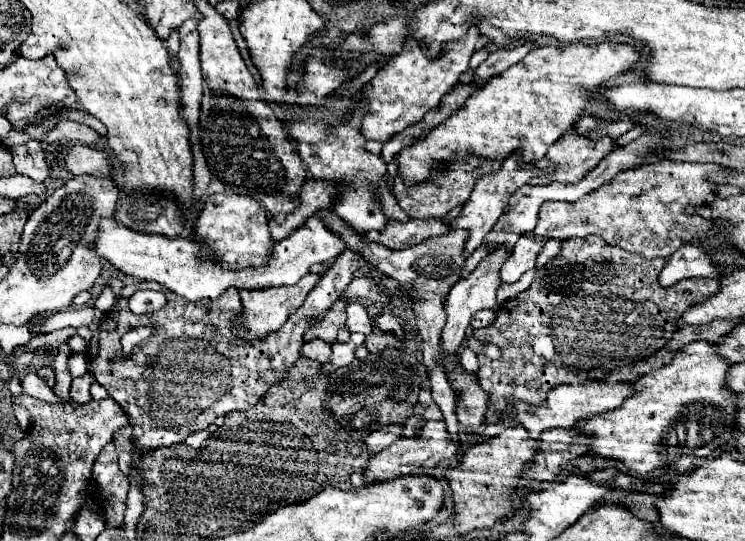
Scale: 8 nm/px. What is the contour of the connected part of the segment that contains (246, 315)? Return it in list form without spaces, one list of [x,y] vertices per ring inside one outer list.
[[[308,273],[292,287],[272,287],[272,289],[260,289],[260,291],[258,289],[256,291],[240,291],[242,311],[232,319],[230,331],[238,339],[242,339],[242,341],[258,341],[258,339],[268,337],[268,333],[280,329],[284,325],[284,321],[304,303],[306,295],[314,289],[318,279],[320,277],[316,273]]]

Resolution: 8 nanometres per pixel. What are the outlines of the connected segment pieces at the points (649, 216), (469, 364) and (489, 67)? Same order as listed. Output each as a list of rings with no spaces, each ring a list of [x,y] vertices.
[[[672,159],[642,165],[640,169],[632,169],[632,173],[616,177],[612,185],[596,189],[596,193],[584,197],[584,201],[546,201],[540,209],[540,221],[534,235],[544,239],[598,235],[608,245],[640,253],[646,259],[670,257],[690,241],[708,237],[718,229],[710,219],[704,219],[698,213],[688,213],[688,209],[708,205],[708,201],[716,197],[716,183],[708,179],[714,173],[728,173],[728,169],[714,163],[686,163]]]
[[[466,347],[462,353],[460,353],[460,363],[462,363],[462,367],[466,369],[466,371],[478,371],[478,361],[476,361],[476,353],[470,349],[470,347]]]
[[[526,41],[524,45],[514,47],[514,49],[496,49],[496,51],[492,51],[488,55],[488,59],[474,71],[474,83],[482,83],[482,81],[506,71],[508,67],[516,65],[534,47],[536,47],[534,41]]]

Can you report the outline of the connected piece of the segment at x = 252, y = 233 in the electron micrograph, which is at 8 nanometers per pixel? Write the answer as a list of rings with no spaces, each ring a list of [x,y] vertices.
[[[216,193],[206,197],[202,213],[196,223],[198,241],[212,247],[212,251],[222,257],[230,269],[258,269],[270,261],[274,239],[268,227],[268,213],[252,197]]]

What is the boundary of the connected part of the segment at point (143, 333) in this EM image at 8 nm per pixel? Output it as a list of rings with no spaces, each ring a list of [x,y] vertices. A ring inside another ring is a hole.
[[[154,325],[128,329],[128,331],[122,335],[122,347],[124,347],[124,351],[132,351],[136,345],[140,345],[142,341],[146,341],[152,333],[154,333]]]

